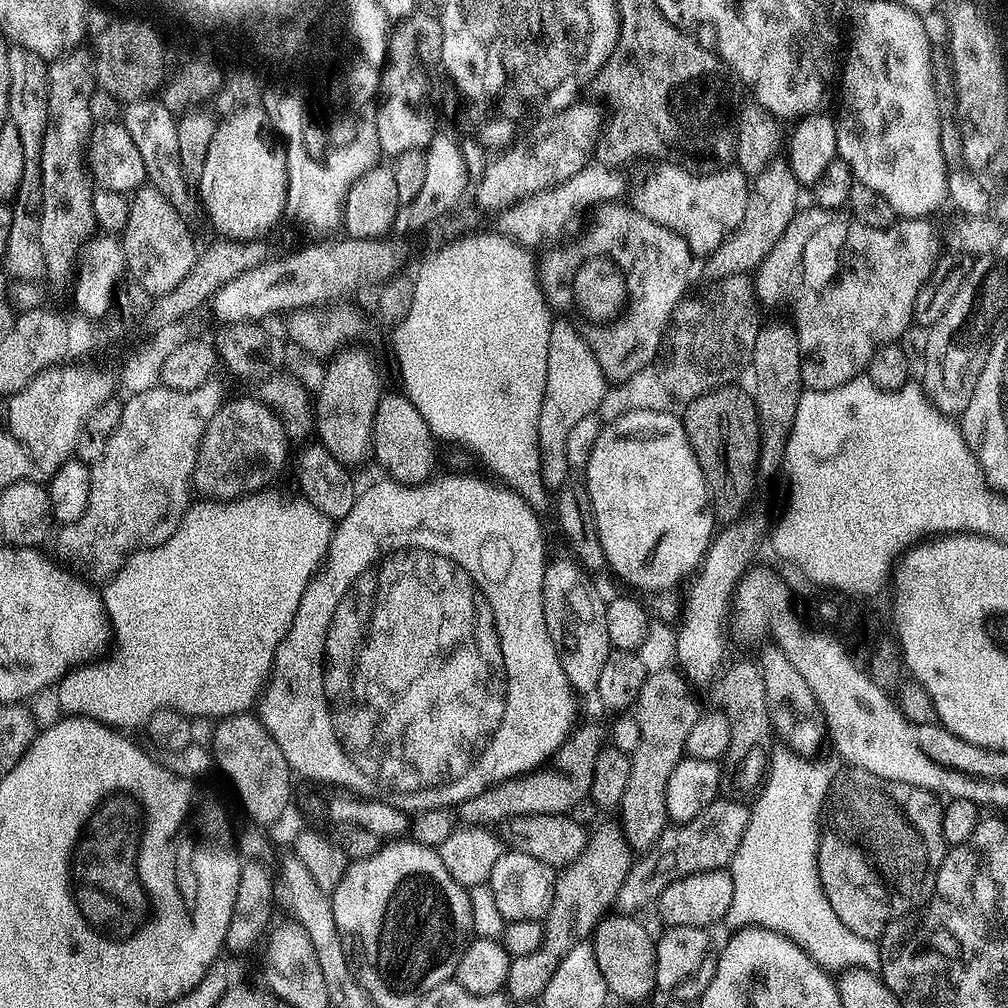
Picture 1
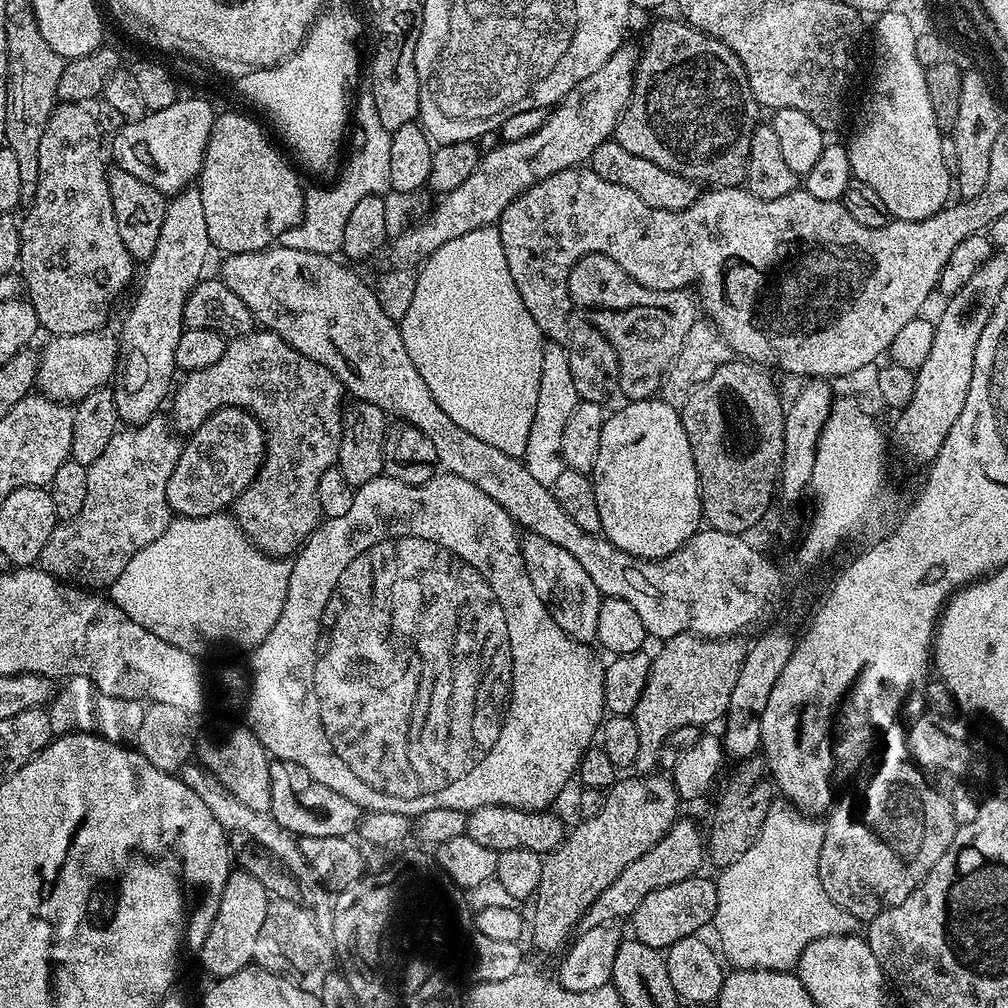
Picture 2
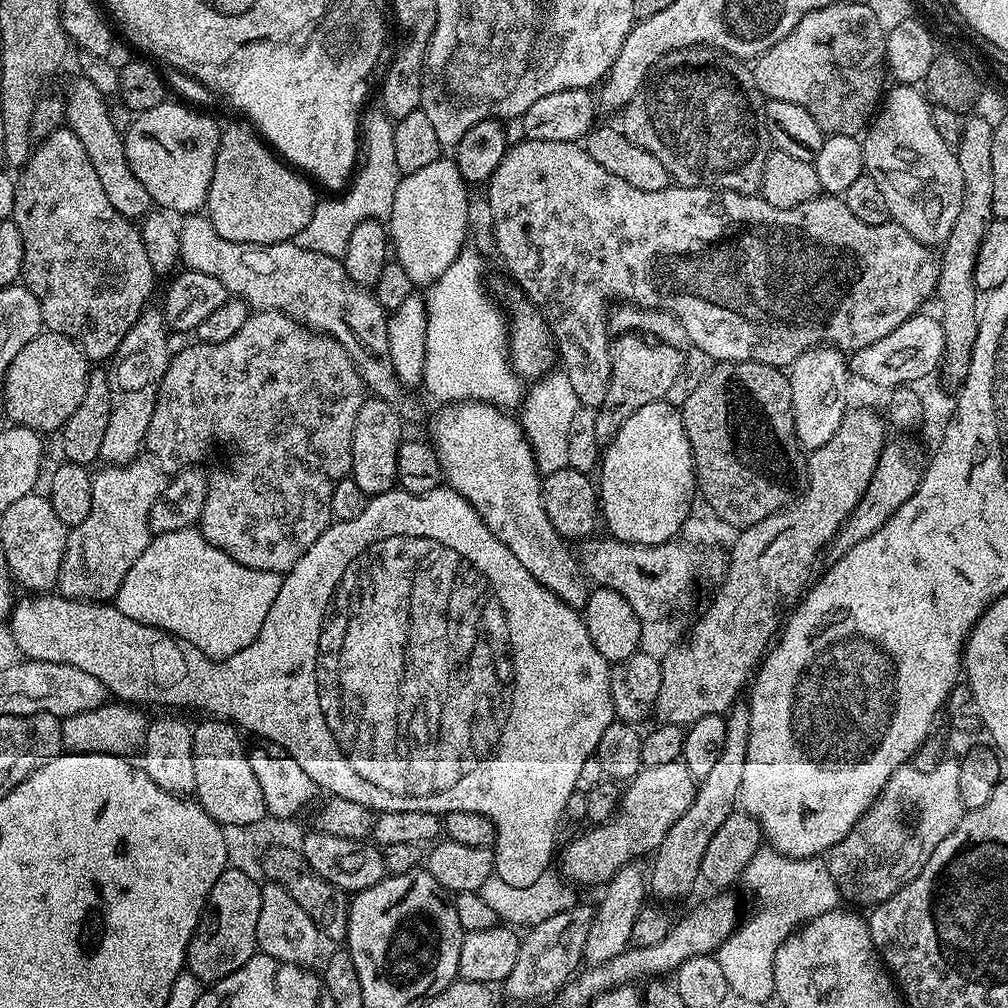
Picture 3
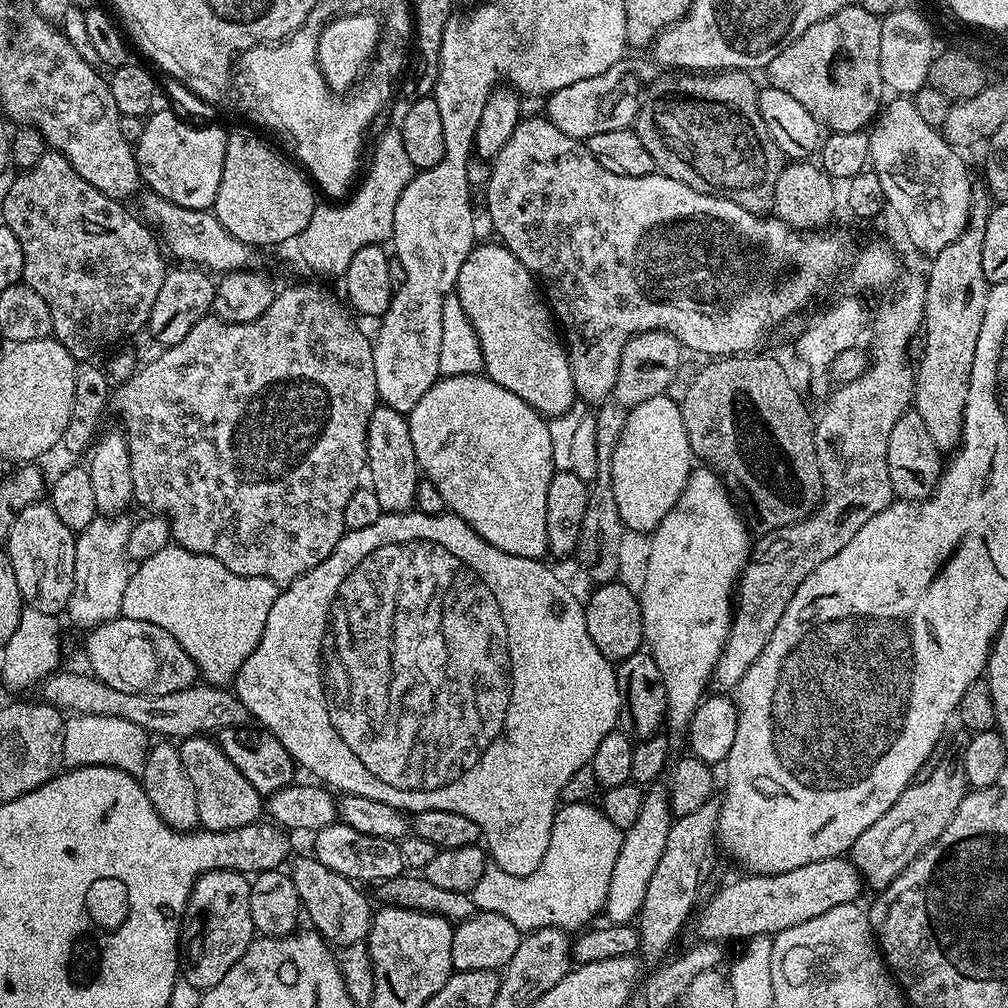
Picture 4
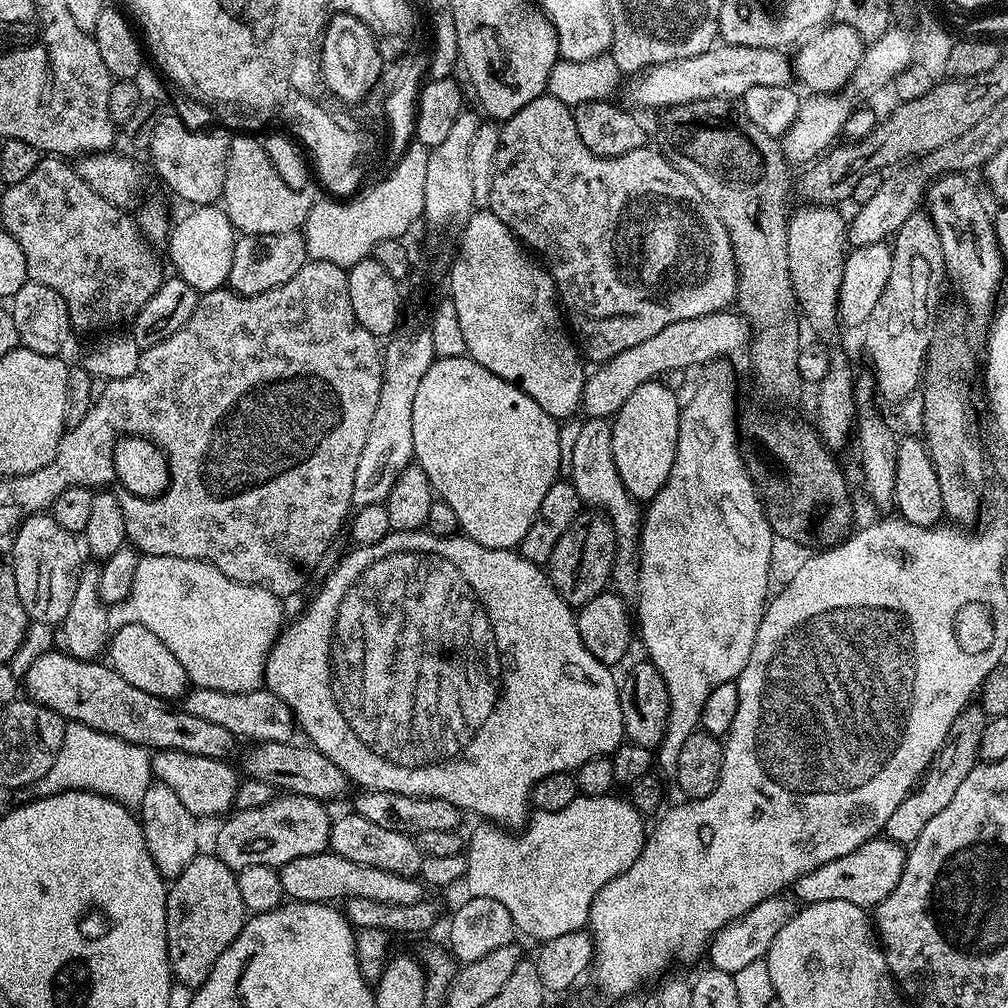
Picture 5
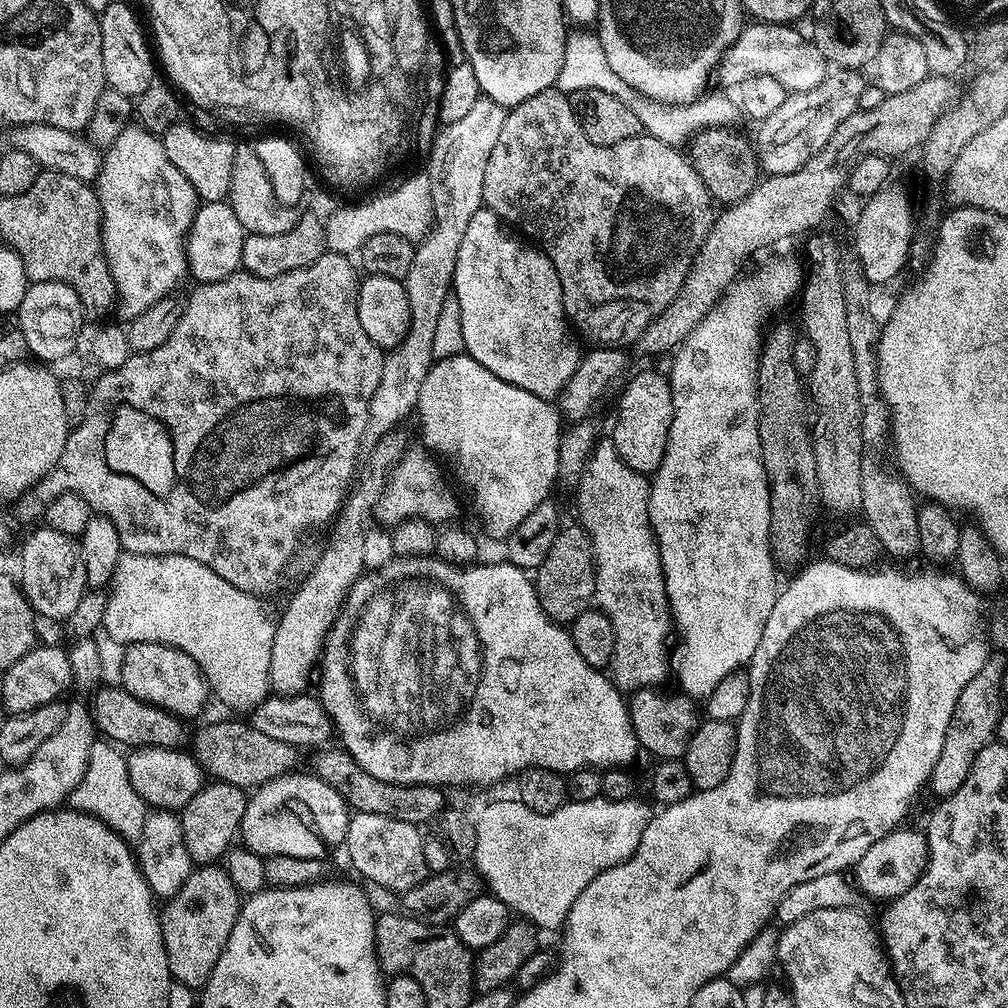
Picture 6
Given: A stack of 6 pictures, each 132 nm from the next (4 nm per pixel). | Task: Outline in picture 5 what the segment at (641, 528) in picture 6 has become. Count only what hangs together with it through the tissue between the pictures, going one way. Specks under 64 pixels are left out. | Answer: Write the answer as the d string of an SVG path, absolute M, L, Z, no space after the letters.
M588 418L580 424L578 439L574 442L570 483L574 486L574 490L578 490L581 501L589 509L604 513L613 524L616 535L616 561L612 568L611 583L619 595L625 598L635 597L640 582L638 545L640 543L642 508L626 490L626 486L618 474L618 466L614 466L612 425L607 419Z

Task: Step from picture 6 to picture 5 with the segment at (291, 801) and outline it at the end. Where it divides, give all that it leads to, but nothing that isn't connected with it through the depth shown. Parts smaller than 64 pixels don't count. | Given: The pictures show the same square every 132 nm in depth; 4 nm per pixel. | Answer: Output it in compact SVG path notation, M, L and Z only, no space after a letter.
M280 794L263 808L241 808L233 811L216 832L215 855L234 870L267 864L279 869L280 865L294 858L325 851L329 847L328 836L332 833L332 820L324 808L327 807L314 798Z

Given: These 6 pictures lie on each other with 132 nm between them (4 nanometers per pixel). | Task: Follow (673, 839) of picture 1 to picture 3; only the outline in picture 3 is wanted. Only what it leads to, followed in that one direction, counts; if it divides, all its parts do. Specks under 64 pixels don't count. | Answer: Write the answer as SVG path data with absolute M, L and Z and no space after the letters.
M577 902L571 908L554 914L554 918L546 918L546 922L538 922L533 928L527 929L520 942L518 962L514 962L514 970L510 970L502 982L505 994L512 1000L544 1000L547 996L555 997L581 967L586 934L590 934L593 915L591 903Z

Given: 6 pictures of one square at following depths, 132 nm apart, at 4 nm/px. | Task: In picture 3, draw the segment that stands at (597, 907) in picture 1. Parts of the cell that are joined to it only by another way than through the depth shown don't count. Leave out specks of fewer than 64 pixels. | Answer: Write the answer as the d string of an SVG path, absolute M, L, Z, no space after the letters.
M683 759L666 762L666 766L641 768L635 778L627 781L615 816L605 824L589 827L589 832L573 838L564 852L563 875L576 886L603 886L620 867L640 858L636 856L647 857L655 853L662 838L666 838L666 830L670 830L670 826L674 826L674 822L690 810L697 783L697 777L690 774Z

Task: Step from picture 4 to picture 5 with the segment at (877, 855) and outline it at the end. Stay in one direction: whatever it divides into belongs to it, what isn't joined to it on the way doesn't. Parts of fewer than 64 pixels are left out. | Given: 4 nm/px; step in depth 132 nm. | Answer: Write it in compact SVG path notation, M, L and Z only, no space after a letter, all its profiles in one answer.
M976 702L963 708L958 718L954 718L950 726L950 734L944 739L944 744L929 764L928 771L924 773L918 787L909 792L908 797L898 806L898 810L890 814L890 822L886 822L884 827L887 839L896 844L912 845L918 834L922 834L926 822L930 822L934 814L940 813L954 799L958 785L964 781L966 774L970 774L970 770L974 770L974 766L980 760L978 746L982 743L982 732L986 730L986 722L989 718Z

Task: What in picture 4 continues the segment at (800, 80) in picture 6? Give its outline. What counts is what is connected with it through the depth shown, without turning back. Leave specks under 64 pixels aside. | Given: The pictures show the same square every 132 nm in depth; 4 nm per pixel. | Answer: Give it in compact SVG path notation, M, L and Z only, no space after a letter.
M619 60L610 66L610 70L594 74L594 78L582 78L582 82L573 82L571 86L562 86L562 90L551 93L547 97L546 119L554 122L562 134L585 142L594 134L632 128L640 109L642 84L640 88L640 68L630 60Z

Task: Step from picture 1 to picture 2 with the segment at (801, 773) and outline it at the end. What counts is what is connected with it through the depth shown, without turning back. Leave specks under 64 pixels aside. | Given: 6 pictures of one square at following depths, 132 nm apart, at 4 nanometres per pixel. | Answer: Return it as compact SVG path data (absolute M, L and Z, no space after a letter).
M783 807L770 808L757 841L738 862L723 869L716 880L718 906L714 929L720 939L718 948L723 959L736 970L741 964L768 964L765 969L768 972L787 972L784 964L795 969L811 940L827 936L851 936L857 931L856 917L835 904L820 881L820 847L824 841L824 824L816 818L801 818L791 807Z

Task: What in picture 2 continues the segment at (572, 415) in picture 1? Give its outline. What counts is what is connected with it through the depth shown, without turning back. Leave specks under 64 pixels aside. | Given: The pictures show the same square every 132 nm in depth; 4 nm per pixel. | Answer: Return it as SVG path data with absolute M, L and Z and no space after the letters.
M549 343L542 354L542 382L538 382L538 406L534 406L534 422L530 422L530 438L526 438L526 450L522 457L526 470L542 486L552 488L562 475L562 434L574 406L581 401L578 390L574 390L574 377L570 374L570 358L562 346Z

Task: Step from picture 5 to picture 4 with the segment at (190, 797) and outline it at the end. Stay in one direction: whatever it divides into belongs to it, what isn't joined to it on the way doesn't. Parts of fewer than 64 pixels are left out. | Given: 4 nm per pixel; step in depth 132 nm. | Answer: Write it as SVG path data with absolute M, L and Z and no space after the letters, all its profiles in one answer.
M186 736L179 741L180 761L190 782L194 784L194 790L198 794L198 814L200 815L199 827L209 832L229 832L238 830L247 824L257 823L262 816L262 797L246 778L242 778L242 773L238 771L238 766L226 758L226 754L220 749L219 743L208 736Z

